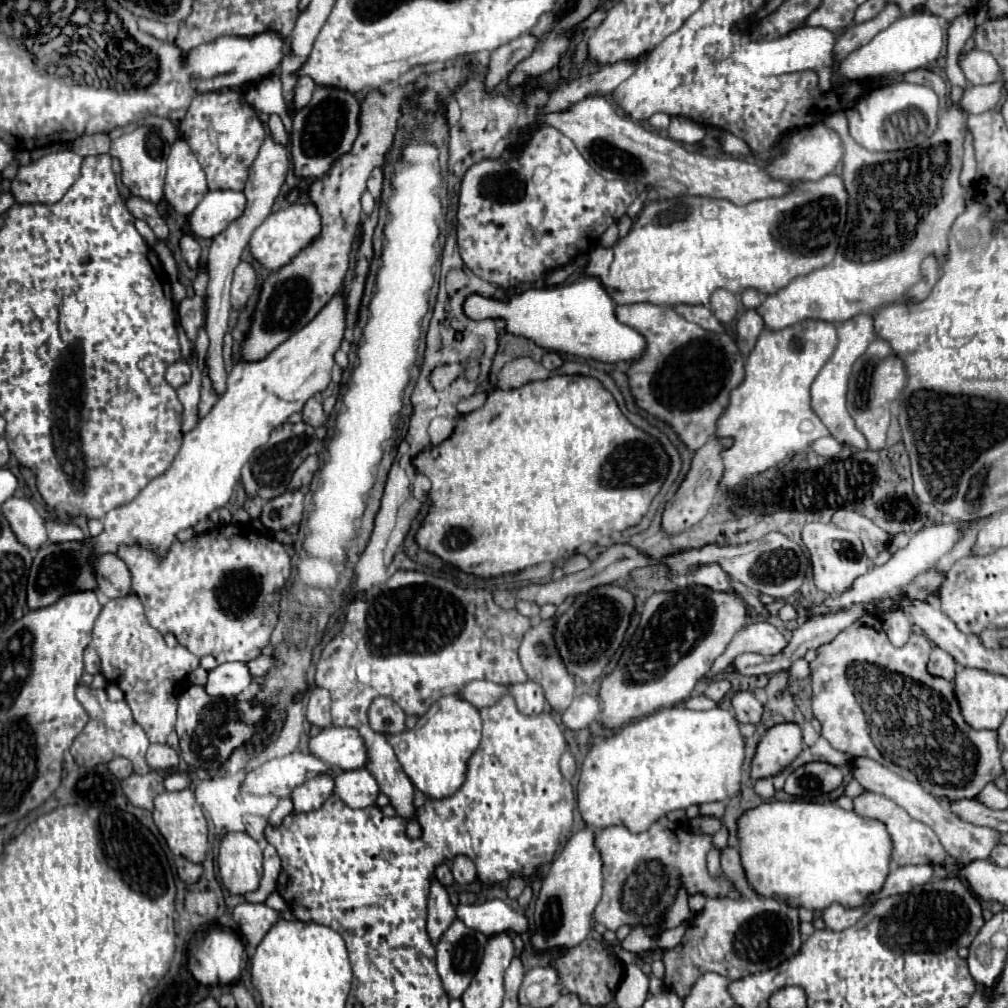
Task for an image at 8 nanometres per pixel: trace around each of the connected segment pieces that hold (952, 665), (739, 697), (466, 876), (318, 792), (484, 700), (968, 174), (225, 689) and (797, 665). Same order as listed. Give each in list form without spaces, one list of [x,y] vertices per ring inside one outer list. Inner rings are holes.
[[[933,648],[931,652],[931,660],[929,660],[929,670],[935,676],[943,676],[943,678],[955,678],[955,670],[957,670],[957,662],[951,654],[947,654],[941,648]]]
[[[737,692],[731,698],[731,704],[733,704],[733,714],[735,714],[735,718],[739,722],[743,722],[743,724],[757,724],[761,720],[763,706],[751,692]]]
[[[457,856],[451,862],[451,872],[453,872],[455,882],[461,884],[461,886],[467,886],[467,884],[471,884],[477,878],[477,868],[467,856]]]
[[[327,774],[313,778],[311,782],[305,782],[303,786],[297,786],[291,794],[293,810],[295,812],[311,812],[319,810],[321,804],[333,794],[333,778],[327,778]]]
[[[473,680],[469,684],[465,684],[459,690],[459,698],[467,700],[469,704],[473,704],[475,708],[485,708],[485,706],[493,706],[499,698],[503,698],[507,694],[507,686],[501,684],[493,684],[489,680]]]
[[[971,134],[965,136],[965,158],[963,158],[963,170],[961,170],[961,186],[967,188],[975,178],[975,154],[971,146]]]
[[[227,662],[209,672],[205,690],[213,698],[229,698],[243,692],[251,680],[253,678],[243,662]]]
[[[803,658],[795,660],[791,664],[791,668],[789,668],[789,676],[791,678],[807,678],[809,676],[809,664],[807,664],[807,660],[803,660]]]

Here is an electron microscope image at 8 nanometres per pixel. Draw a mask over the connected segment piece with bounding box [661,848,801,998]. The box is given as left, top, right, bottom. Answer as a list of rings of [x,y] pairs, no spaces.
[[[725,848],[721,852],[721,870],[739,892],[739,898],[707,898],[705,908],[693,918],[681,944],[677,948],[665,950],[661,958],[665,964],[665,988],[675,992],[679,998],[689,994],[693,982],[703,972],[719,972],[729,980],[737,980],[747,974],[777,968],[801,948],[799,918],[795,918],[795,908],[773,898],[763,898],[747,886],[737,848]]]

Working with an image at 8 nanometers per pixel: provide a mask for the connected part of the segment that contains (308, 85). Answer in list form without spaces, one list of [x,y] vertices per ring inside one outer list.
[[[301,76],[299,82],[297,82],[297,88],[295,88],[295,104],[293,104],[293,108],[299,110],[299,106],[305,106],[311,100],[313,90],[315,90],[313,78],[311,76]]]

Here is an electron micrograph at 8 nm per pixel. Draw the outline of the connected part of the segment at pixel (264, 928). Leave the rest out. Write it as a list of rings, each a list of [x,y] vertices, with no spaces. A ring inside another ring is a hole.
[[[243,902],[233,910],[233,920],[239,926],[239,932],[245,942],[255,948],[269,932],[269,928],[279,920],[279,912],[275,912],[267,904]]]

